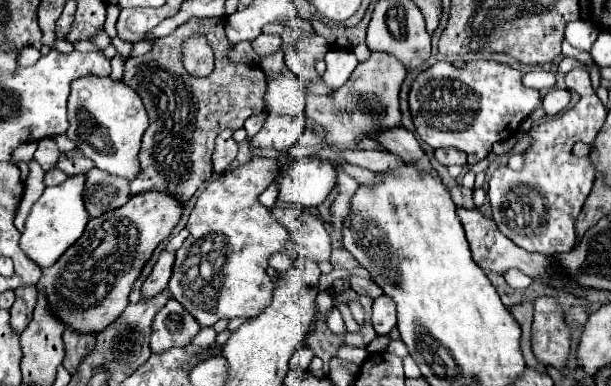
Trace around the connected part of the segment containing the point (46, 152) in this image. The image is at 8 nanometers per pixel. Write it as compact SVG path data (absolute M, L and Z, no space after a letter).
M46 137L44 141L40 141L40 143L38 143L38 149L36 149L34 159L40 163L40 167L44 169L44 173L48 173L48 171L52 171L52 169L56 167L58 155L60 155L60 151L58 151L56 143L54 143L52 139L48 139L48 137Z

